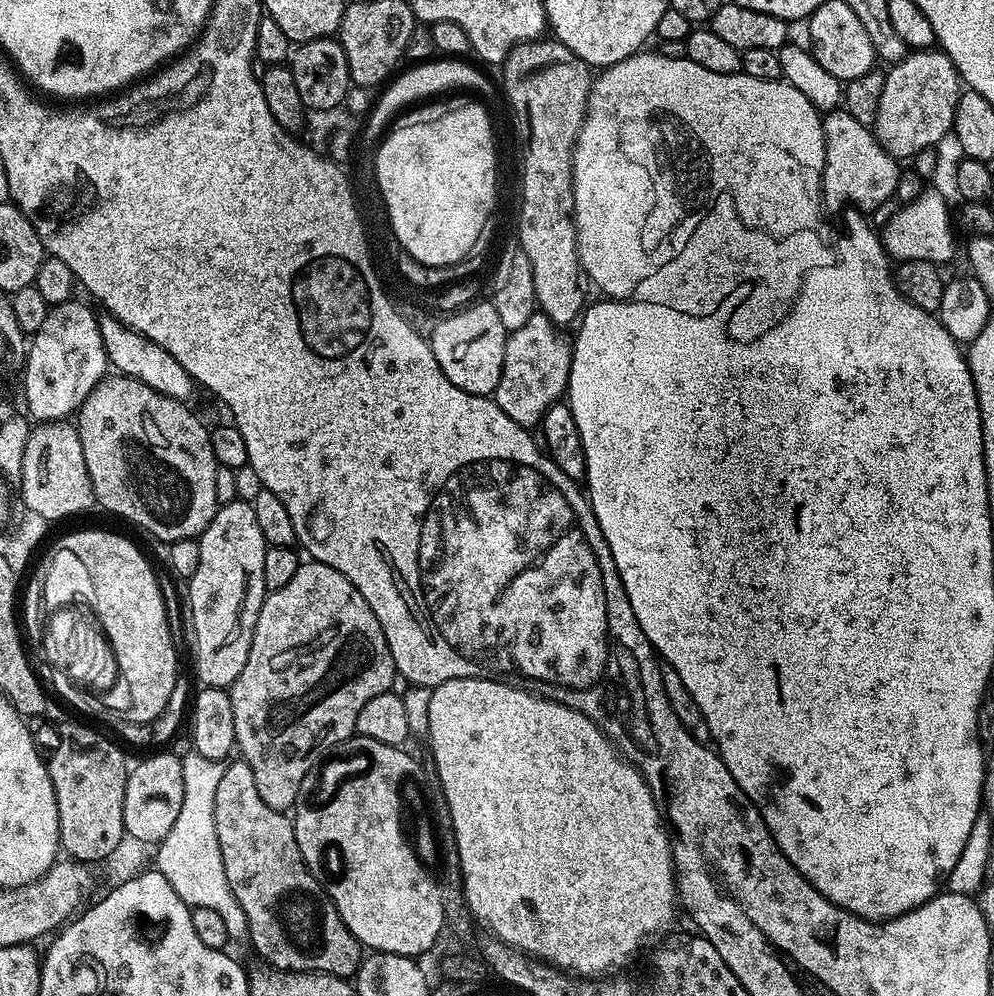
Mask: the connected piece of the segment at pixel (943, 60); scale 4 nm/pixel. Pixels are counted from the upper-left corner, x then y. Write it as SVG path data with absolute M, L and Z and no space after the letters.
M916 50L905 56L902 62L887 69L882 98L878 98L878 110L874 121L876 140L897 162L908 162L926 147L937 147L944 135L951 133L956 119L956 104L960 101L962 81L956 67L943 50Z

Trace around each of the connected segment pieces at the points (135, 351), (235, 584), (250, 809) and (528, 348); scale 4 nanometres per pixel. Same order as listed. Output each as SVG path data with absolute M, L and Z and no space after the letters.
M111 314L101 315L99 322L102 346L108 355L108 363L119 375L146 382L160 394L166 394L175 400L191 401L194 381L188 371L180 365L178 358L174 358L174 354L162 350L158 342L146 338L141 332L123 324Z
M240 499L219 505L214 518L198 539L198 570L194 570L194 578L186 584L188 608L192 611L192 636L196 639L196 676L203 687L228 690L238 678L238 674L242 674L246 658L250 658L254 626L258 622L258 614L262 610L266 595L262 582L262 562L266 559L269 546L264 543L253 505Z
M239 758L233 759L225 767L222 779L218 781L218 790L214 794L214 830L222 850L226 882L238 906L242 906L246 914L247 939L252 940L256 947L260 955L257 957L283 972L326 972L341 978L355 977L362 963L360 941L348 929L346 922L342 922L323 884L319 884L316 875L305 866L302 850L298 850L293 817L262 802L258 788L254 786L250 766Z
M538 310L530 318L530 322L526 322L526 326L518 326L518 330L508 333L508 341L504 347L502 374L494 393L494 399L498 407L507 416L514 418L514 422L518 422L523 428L531 429L532 424L539 425L552 405L567 393L574 344L570 336L564 332L567 331L563 327L557 326L552 319Z

